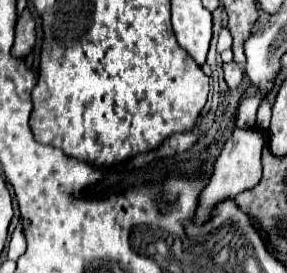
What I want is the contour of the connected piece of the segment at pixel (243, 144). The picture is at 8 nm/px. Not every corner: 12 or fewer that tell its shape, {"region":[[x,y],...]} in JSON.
{"region":[[234,129],[200,195],[196,223],[262,177],[266,133]]}

